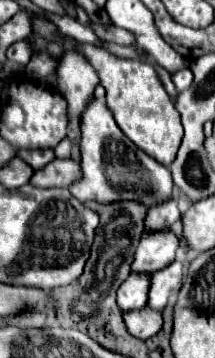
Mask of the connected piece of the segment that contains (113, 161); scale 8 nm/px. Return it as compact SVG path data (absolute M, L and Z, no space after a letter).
M92 98L80 120L80 162L84 170L84 178L70 188L72 196L80 198L80 202L96 200L96 202L116 202L116 200L138 200L148 208L156 206L168 198L172 198L172 178L170 170L150 158L144 150L136 148L134 142L124 136L118 128L110 108L106 102Z

